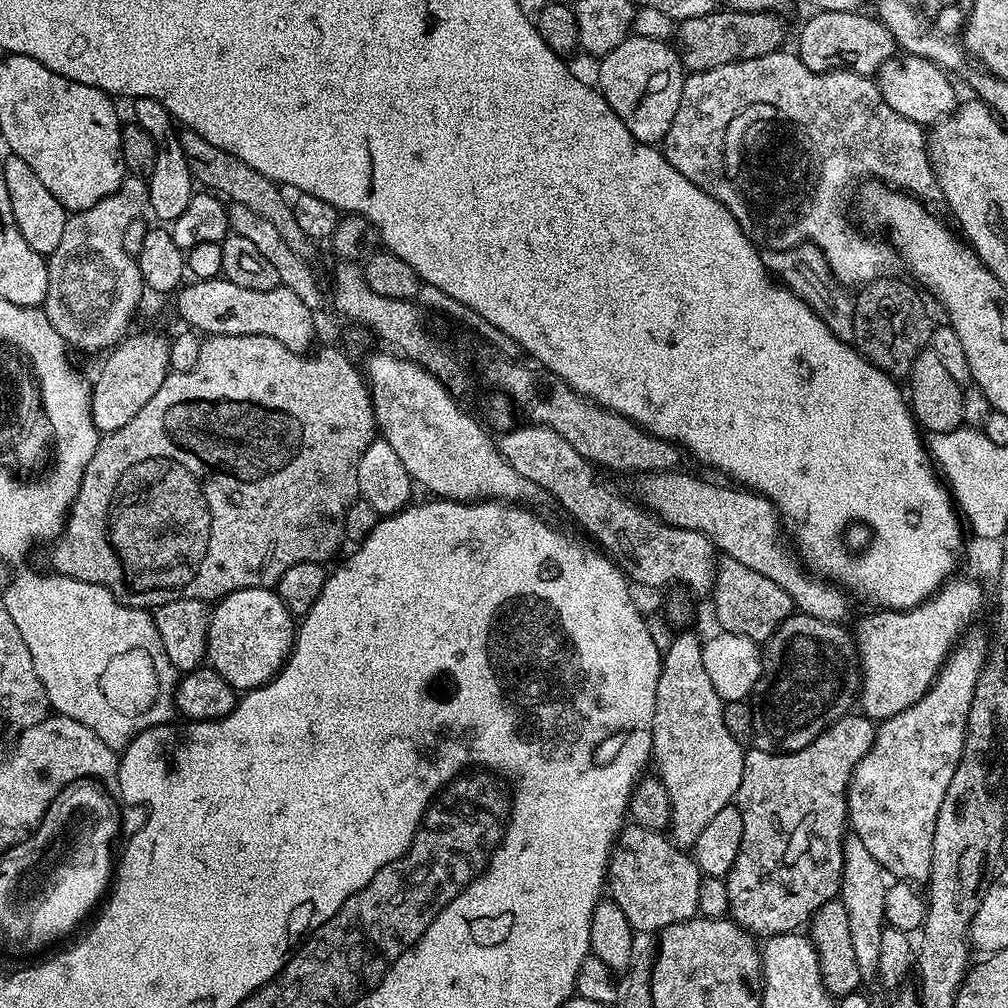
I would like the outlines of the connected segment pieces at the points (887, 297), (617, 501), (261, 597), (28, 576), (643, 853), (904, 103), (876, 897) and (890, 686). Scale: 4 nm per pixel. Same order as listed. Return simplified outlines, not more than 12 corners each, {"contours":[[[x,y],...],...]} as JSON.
{"contours":[[[895,275],[854,296],[854,347],[893,378],[932,342],[924,300]],[[544,424],[501,454],[629,581],[711,593],[718,549],[600,481]],[[275,590],[211,609],[207,663],[232,688],[279,674],[297,621]],[[13,575],[49,709],[123,750],[174,716],[155,615]],[[625,826],[606,888],[633,933],[699,913],[702,873],[664,832]],[[926,58],[874,79],[890,110],[935,126],[958,107],[953,77]],[[852,834],[841,900],[861,981],[877,979],[886,926],[884,868]],[[975,579],[854,627],[858,708],[922,699],[984,608]]]}

